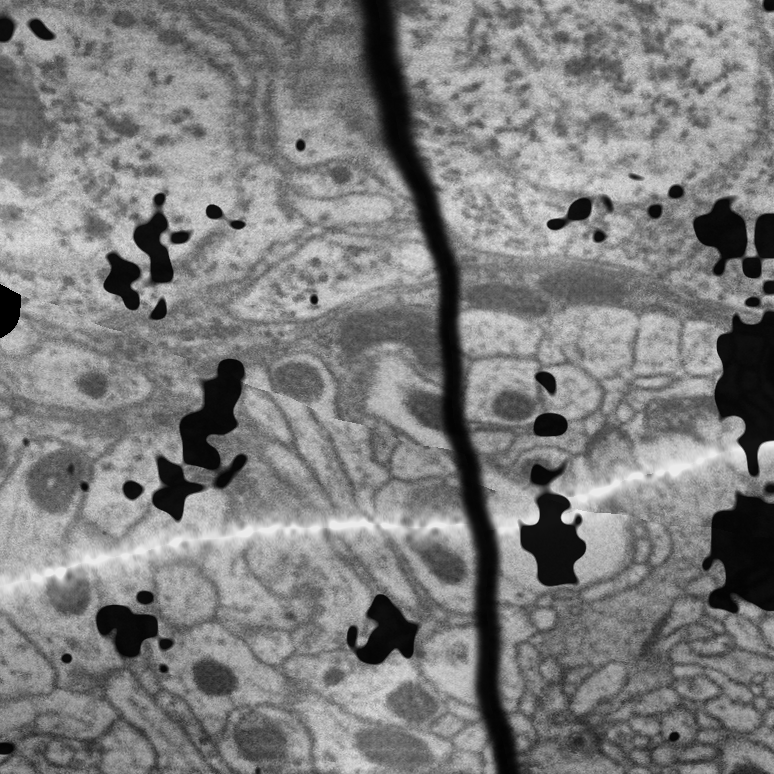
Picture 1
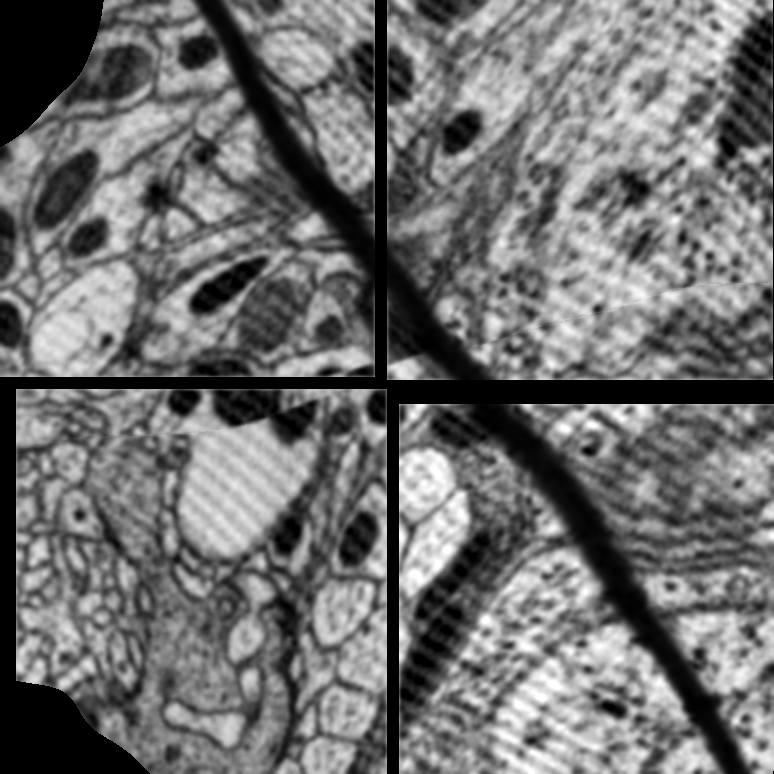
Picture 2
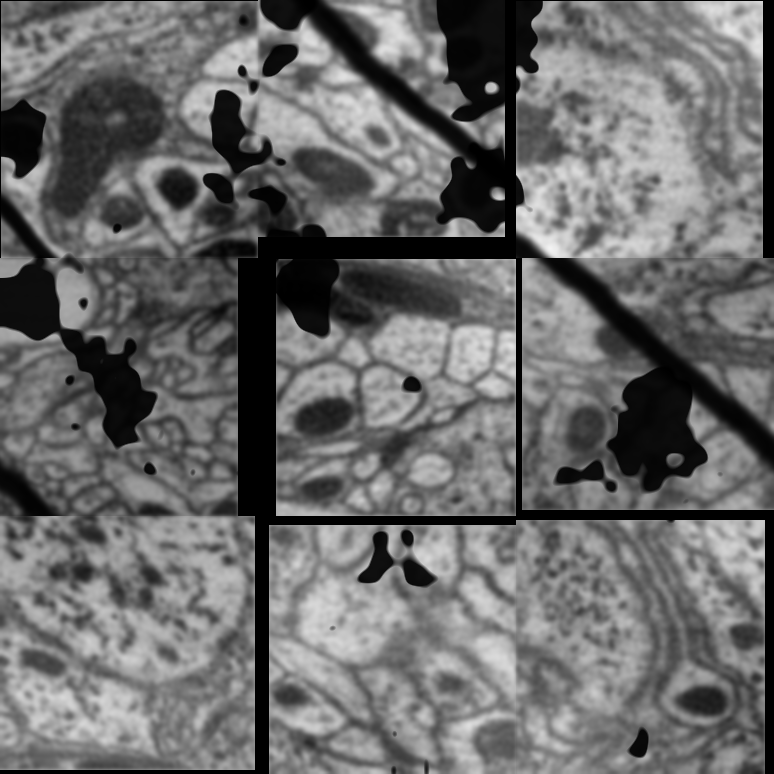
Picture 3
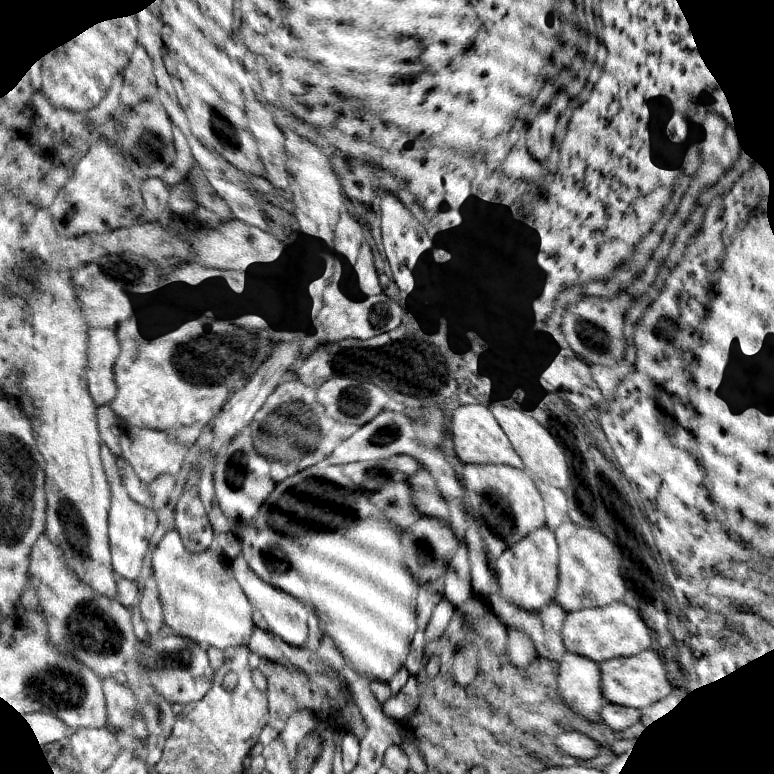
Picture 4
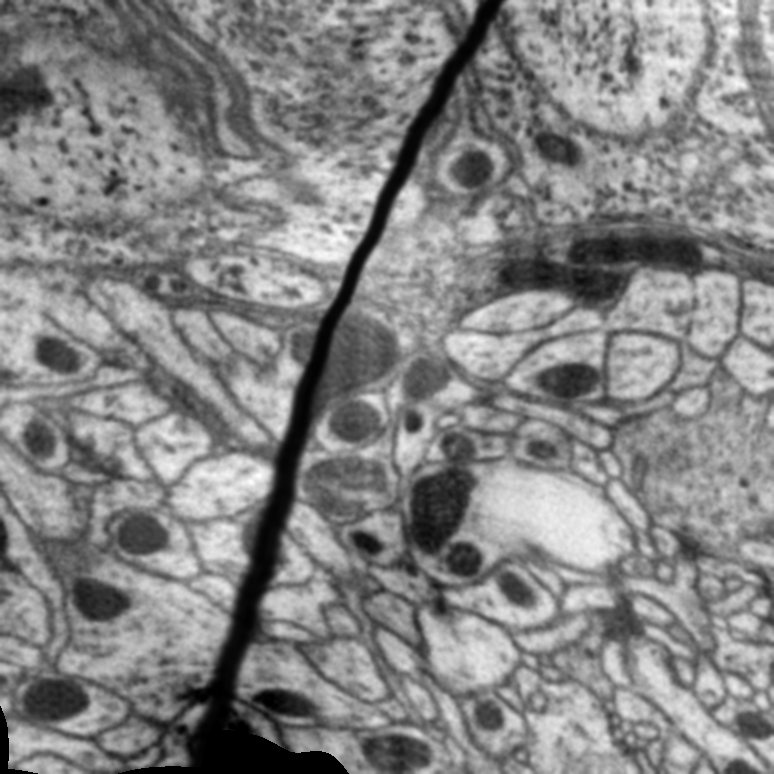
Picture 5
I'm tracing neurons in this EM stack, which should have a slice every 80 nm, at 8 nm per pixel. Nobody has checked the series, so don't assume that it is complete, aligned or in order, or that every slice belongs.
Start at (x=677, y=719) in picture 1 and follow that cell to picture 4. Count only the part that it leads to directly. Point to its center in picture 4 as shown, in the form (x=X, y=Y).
(x=278, y=763)

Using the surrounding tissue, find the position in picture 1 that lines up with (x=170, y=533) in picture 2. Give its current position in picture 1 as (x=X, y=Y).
(x=634, y=575)

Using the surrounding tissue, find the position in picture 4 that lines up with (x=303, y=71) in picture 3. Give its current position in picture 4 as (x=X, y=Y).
(x=124, y=461)

